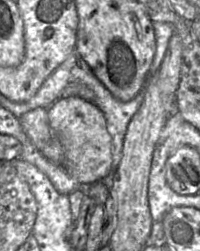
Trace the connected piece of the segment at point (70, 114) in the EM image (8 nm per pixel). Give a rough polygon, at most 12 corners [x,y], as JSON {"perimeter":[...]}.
{"perimeter":[[79,97],[48,109],[42,155],[82,186],[112,172],[103,112]]}

